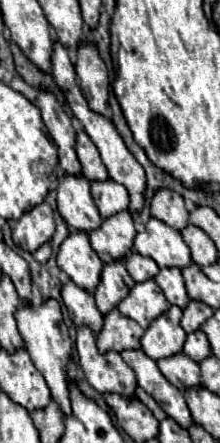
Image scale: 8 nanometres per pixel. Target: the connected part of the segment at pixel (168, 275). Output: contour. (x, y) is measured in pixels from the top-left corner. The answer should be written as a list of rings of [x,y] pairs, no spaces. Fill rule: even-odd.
[[[161,269],[159,275],[155,277],[157,285],[161,287],[163,295],[167,297],[167,301],[171,305],[177,305],[179,309],[185,309],[185,305],[189,303],[189,295],[185,291],[185,283],[183,283],[183,277],[181,277],[181,271],[179,269]]]

